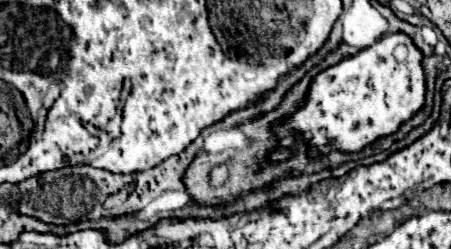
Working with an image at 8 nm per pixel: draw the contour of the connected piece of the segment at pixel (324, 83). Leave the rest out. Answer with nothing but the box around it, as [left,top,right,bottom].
[270,34,424,162]

